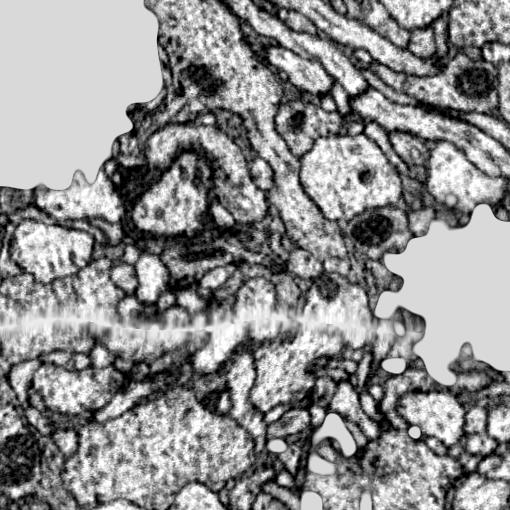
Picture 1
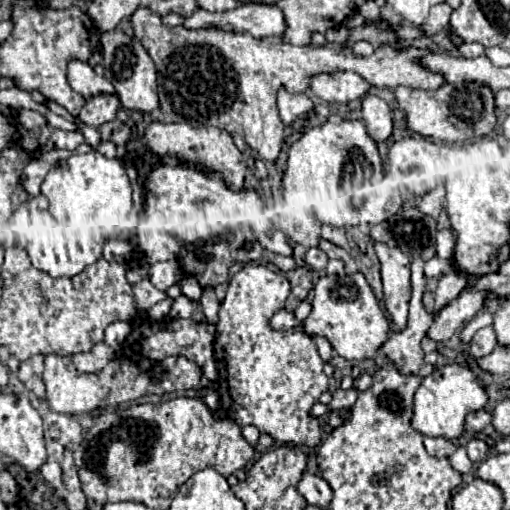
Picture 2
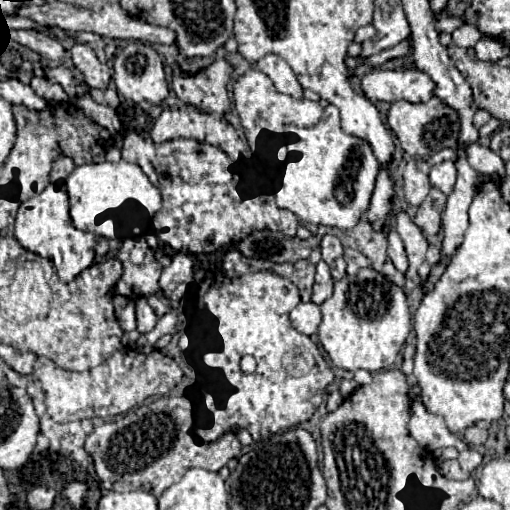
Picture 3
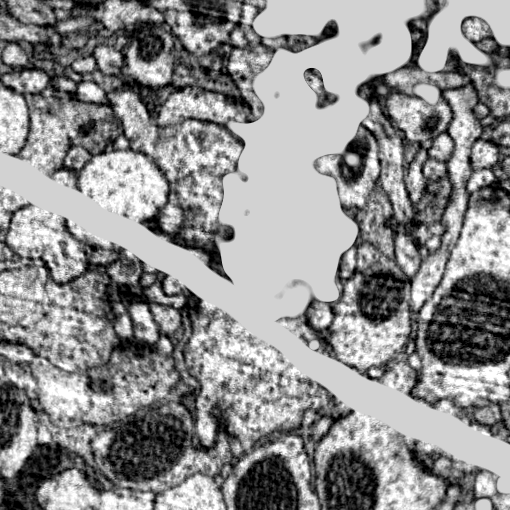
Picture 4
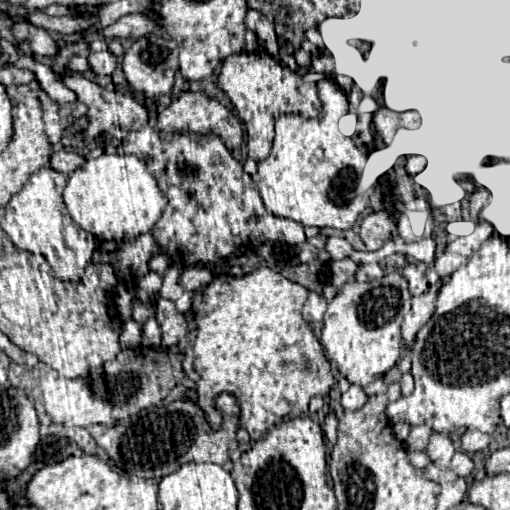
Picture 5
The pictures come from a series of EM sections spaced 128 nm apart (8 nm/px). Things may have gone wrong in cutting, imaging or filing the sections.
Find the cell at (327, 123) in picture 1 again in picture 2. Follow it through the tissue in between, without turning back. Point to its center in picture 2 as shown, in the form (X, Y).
(291, 107)

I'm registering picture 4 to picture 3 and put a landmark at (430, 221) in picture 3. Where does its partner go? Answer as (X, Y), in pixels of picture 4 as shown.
(428, 205)

